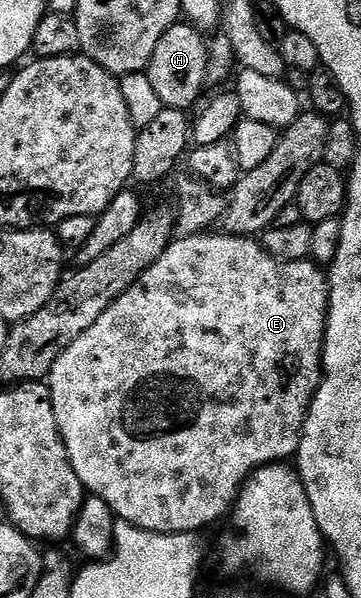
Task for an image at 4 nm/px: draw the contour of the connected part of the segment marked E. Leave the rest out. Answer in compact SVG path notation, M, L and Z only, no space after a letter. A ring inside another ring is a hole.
M221 230L174 239L163 258L144 272L111 307L103 310L91 330L79 334L79 338L59 354L47 377L51 402L55 406L55 422L67 446L67 458L71 458L71 466L75 474L79 474L79 482L86 493L103 498L118 521L168 536L180 532L197 534L202 531L200 528L228 517L241 487L258 468L296 457L309 407L321 384L321 348L325 345L328 317L329 278L326 269L312 259L276 260L264 243Z

